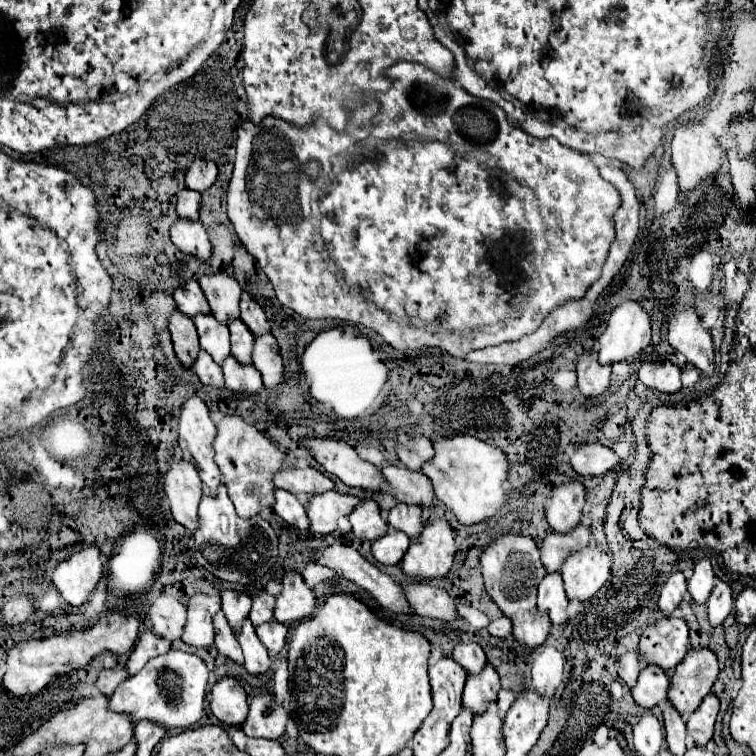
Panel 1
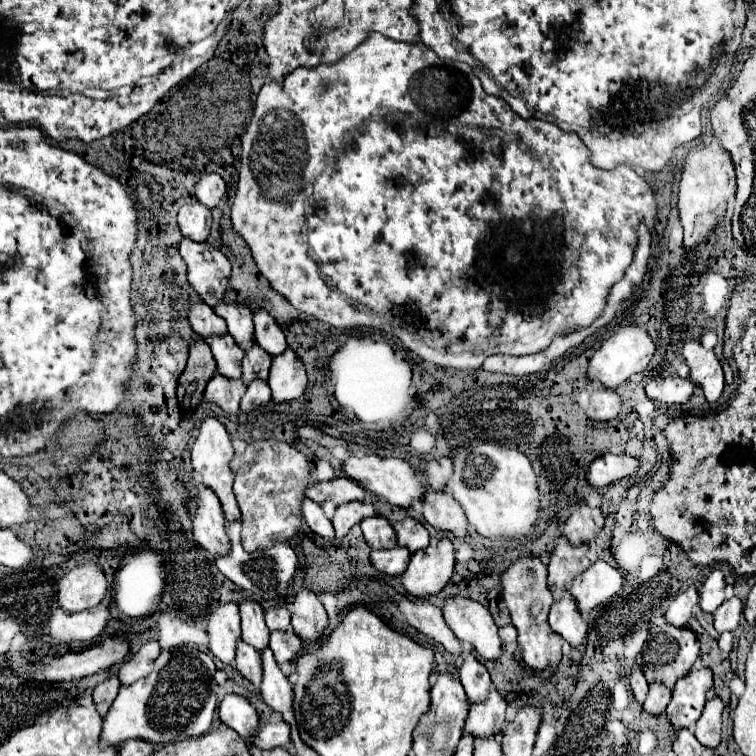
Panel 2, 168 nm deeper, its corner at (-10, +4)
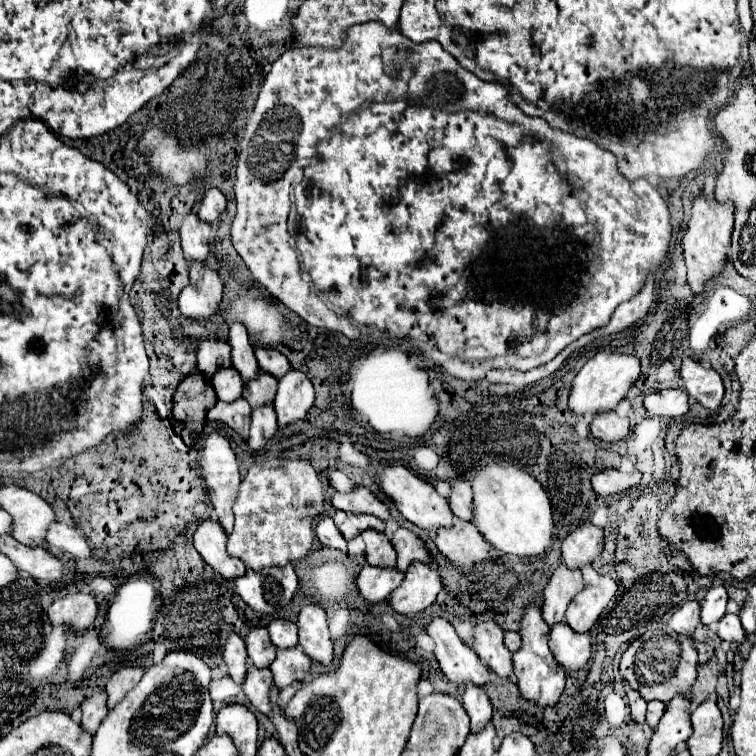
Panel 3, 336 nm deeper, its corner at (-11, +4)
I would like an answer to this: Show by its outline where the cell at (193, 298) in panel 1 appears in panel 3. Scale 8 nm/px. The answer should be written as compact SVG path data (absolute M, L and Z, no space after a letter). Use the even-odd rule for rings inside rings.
M204 340L198 346L198 372L204 380L212 380L212 376L220 368L230 368L230 344L222 340Z

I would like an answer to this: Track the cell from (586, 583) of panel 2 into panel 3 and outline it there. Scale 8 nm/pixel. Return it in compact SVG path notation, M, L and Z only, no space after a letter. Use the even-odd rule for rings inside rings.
M602 576L598 586L586 586L568 606L566 622L574 632L590 632L598 616L616 596L616 582L610 576Z

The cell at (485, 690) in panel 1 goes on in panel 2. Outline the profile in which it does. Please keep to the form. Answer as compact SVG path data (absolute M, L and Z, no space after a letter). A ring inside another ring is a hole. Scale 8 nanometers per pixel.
M493 686L483 704L471 704L465 722L465 732L473 734L475 738L485 738L493 736L495 732L501 732L505 722L505 710L507 710L507 700Z

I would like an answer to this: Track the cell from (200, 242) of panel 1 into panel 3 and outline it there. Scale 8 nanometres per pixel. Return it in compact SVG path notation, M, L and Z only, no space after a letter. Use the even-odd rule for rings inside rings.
M190 264L190 284L178 296L178 310L192 322L204 322L220 310L222 280L206 264Z

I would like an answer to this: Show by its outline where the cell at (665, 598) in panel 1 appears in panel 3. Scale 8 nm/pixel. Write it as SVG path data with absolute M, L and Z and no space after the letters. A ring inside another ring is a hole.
M686 602L680 610L676 610L668 622L668 626L682 636L692 636L696 626L700 624L700 604L698 602Z

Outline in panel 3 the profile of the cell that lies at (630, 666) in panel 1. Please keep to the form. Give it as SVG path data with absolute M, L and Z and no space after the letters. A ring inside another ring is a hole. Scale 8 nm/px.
M628 690L628 706L630 706L630 714L632 714L632 722L642 724L644 716L646 716L646 702L640 698L640 694L636 694L636 690Z

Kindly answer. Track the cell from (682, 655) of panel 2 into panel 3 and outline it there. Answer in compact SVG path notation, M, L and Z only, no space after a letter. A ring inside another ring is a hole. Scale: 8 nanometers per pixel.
M662 632L658 636L636 640L628 646L620 660L620 676L630 684L632 690L638 690L646 702L660 700L668 704L678 694L688 694L696 682L698 652L692 648L688 636L678 636L674 632Z

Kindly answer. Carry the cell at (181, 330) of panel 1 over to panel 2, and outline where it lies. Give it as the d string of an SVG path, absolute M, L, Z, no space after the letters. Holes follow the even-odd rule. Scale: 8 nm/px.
M195 336L191 342L191 348L189 348L187 368L181 374L179 388L177 388L179 390L177 392L179 406L185 412L191 412L199 404L203 390L205 390L205 384L215 374L215 370L217 368L215 368L215 360L213 360L209 344Z

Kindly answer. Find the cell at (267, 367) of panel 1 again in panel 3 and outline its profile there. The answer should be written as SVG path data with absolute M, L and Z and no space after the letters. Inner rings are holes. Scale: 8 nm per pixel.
M290 370L278 382L278 394L274 398L274 410L278 414L280 428L306 418L314 404L312 382L300 370Z

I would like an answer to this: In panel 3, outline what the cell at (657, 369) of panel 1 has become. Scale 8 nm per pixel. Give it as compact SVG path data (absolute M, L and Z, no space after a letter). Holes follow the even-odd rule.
M676 388L658 390L652 394L646 394L644 408L652 416L664 416L664 418L680 418L688 412L688 394Z

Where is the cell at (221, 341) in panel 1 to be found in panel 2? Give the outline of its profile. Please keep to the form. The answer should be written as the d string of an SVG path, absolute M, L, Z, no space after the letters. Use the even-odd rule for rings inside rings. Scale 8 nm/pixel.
M213 336L211 340L207 340L207 344L211 346L213 358L217 362L217 372L221 372L227 378L241 378L241 360L245 352L239 350L233 336Z

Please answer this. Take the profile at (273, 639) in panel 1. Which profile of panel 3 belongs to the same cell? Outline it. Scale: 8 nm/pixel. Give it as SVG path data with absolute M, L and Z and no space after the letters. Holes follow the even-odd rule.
M298 646L290 650L278 650L278 656L270 666L278 690L294 682L306 680L306 676L310 674L310 668L312 668L312 660Z

